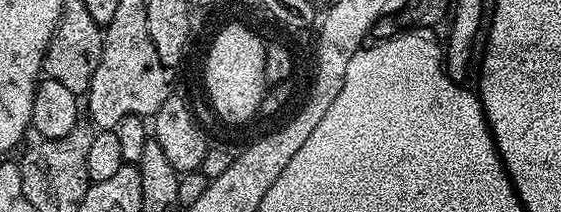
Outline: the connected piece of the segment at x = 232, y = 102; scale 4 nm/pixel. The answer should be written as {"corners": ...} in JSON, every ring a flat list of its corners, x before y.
{"corners":[[230,23,214,35,206,51,206,68,202,79,206,82,206,95,214,111,226,123,246,123,259,114,261,99,268,84,265,77,265,51,267,44,254,31,242,23]]}

